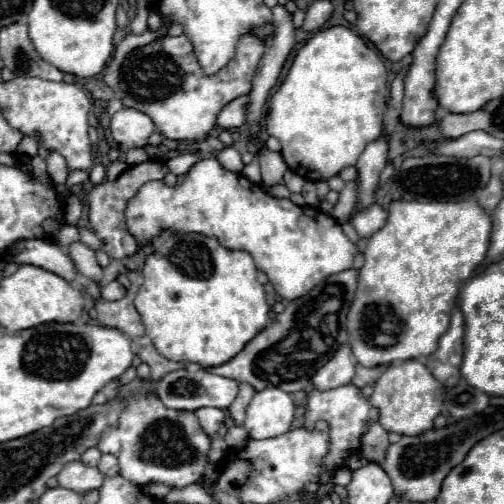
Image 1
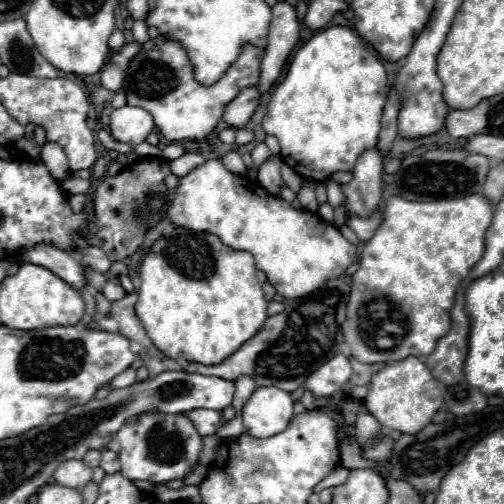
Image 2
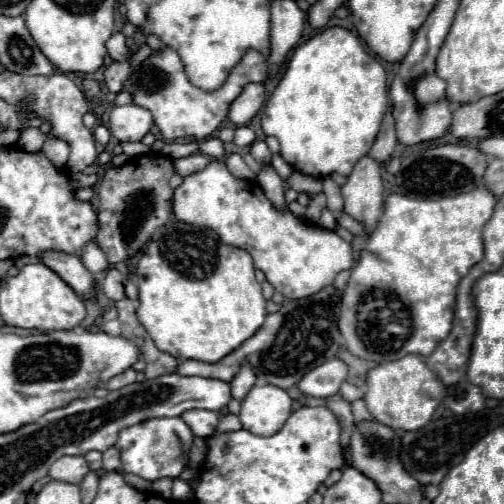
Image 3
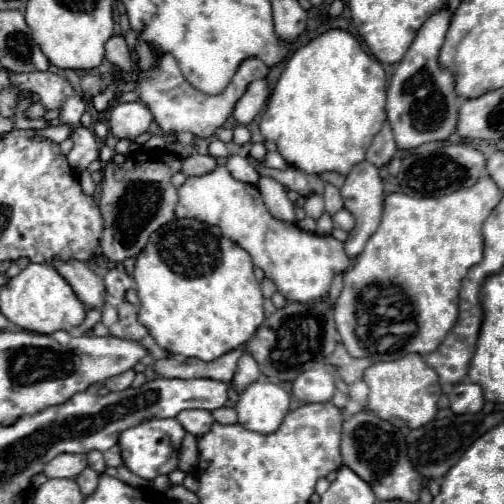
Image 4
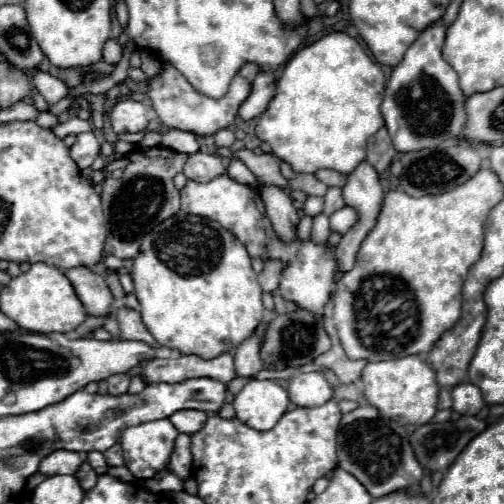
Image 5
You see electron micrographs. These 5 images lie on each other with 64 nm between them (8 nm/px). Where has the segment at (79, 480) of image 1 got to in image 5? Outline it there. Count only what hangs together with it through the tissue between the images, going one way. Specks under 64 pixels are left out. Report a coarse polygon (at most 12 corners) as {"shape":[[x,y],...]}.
{"shape":[[56,450],[38,472],[44,476],[76,474],[84,452]]}

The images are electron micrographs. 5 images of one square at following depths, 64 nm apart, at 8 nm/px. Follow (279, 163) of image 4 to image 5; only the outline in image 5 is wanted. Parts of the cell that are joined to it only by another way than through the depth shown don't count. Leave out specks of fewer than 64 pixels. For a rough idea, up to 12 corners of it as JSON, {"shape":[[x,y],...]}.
{"shape":[[216,150],[220,156],[242,160],[260,184],[288,188],[274,154],[252,150]]}

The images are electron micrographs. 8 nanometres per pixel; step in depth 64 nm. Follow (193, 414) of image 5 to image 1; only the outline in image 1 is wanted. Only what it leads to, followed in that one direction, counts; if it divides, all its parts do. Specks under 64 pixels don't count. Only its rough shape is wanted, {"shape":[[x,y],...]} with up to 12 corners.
{"shape":[[198,408],[194,414],[208,436],[222,430],[222,410]]}

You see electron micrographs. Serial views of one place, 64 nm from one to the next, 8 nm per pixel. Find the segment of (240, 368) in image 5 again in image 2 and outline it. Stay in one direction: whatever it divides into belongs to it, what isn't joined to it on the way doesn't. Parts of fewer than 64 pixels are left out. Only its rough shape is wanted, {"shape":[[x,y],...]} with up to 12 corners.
{"shape":[[238,376],[234,380],[236,392],[232,406],[242,412],[242,406],[256,390],[250,376]]}

